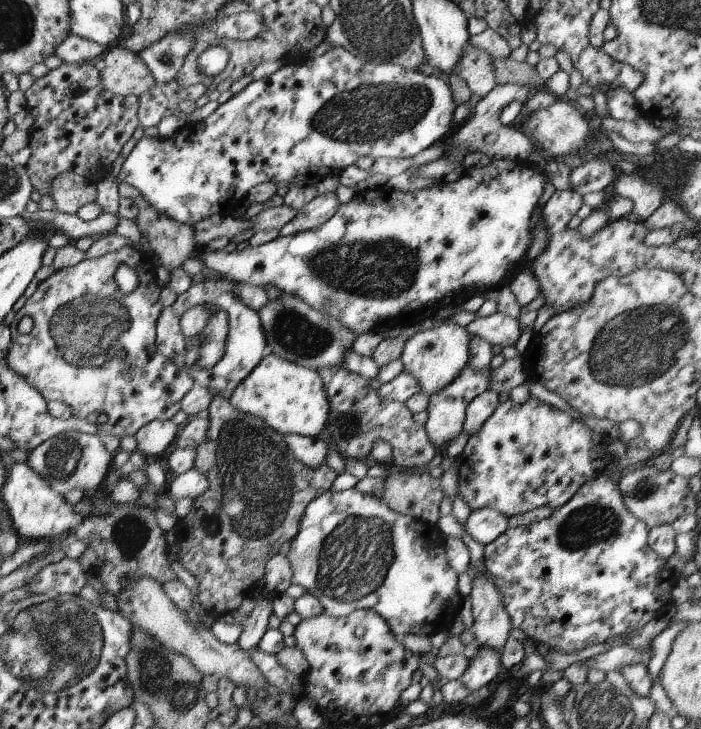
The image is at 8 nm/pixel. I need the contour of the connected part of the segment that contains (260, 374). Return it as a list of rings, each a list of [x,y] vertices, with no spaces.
[[[270,353],[263,357],[227,398],[231,408],[254,416],[281,435],[316,437],[327,424],[329,412],[323,383],[316,371]]]

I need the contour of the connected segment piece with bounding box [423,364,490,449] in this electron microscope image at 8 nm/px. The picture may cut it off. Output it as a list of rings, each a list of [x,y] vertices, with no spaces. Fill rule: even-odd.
[[[467,364],[445,388],[441,388],[439,392],[429,395],[427,408],[425,408],[427,411],[427,420],[423,425],[423,429],[427,434],[427,440],[429,440],[433,448],[443,447],[444,444],[447,444],[461,432],[465,409],[473,398],[488,388],[489,373],[490,369],[488,368],[477,372],[477,370],[473,370],[473,368]]]

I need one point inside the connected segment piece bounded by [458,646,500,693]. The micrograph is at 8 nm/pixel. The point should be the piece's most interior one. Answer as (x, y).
(480, 671)

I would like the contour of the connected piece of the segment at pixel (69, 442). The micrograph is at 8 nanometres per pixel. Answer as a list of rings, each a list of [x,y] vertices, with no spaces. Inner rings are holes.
[[[68,430],[43,440],[30,450],[24,463],[63,497],[72,489],[95,490],[103,482],[111,462],[112,454],[103,448],[97,434]]]

